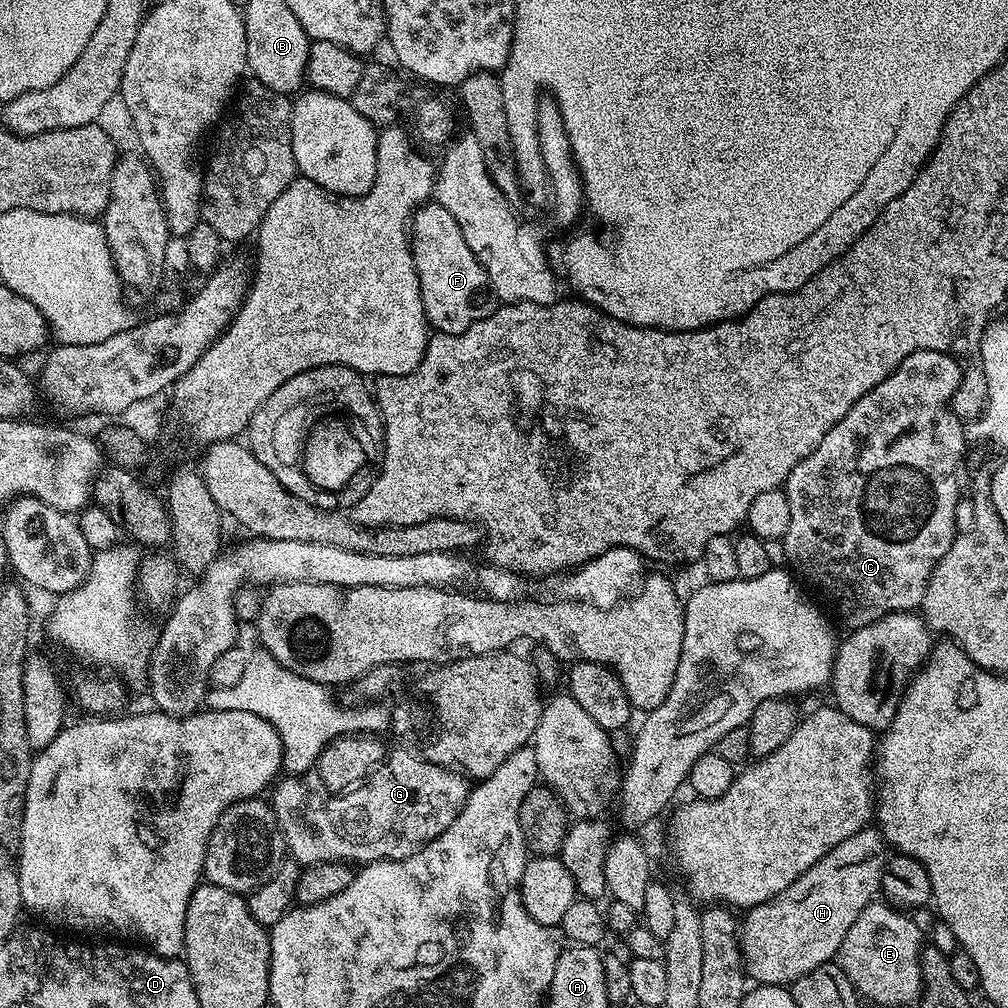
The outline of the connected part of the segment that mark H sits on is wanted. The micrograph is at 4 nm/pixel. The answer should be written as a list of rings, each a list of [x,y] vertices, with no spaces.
[[[879,827],[863,828],[846,842],[838,842],[782,894],[747,909],[740,924],[745,973],[753,976],[756,984],[788,986],[802,974],[829,963],[839,953],[854,918],[877,899],[885,859],[886,845]]]

